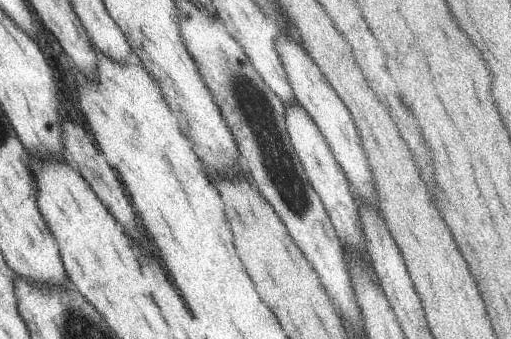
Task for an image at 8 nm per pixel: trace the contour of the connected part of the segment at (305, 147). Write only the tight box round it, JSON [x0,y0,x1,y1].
[285,103,369,262]

